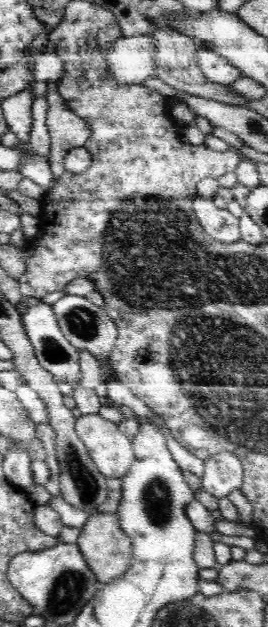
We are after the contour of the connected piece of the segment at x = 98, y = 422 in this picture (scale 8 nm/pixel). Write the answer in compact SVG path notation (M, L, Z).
M98 413L82 414L76 419L75 430L106 478L122 478L131 469L135 461L132 441L119 431L116 423Z

